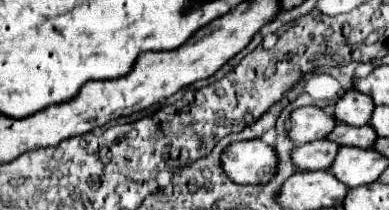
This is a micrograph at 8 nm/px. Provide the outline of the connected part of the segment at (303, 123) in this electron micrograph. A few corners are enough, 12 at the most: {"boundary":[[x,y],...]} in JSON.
{"boundary":[[300,107],[286,123],[294,145],[324,139],[336,119]]}

